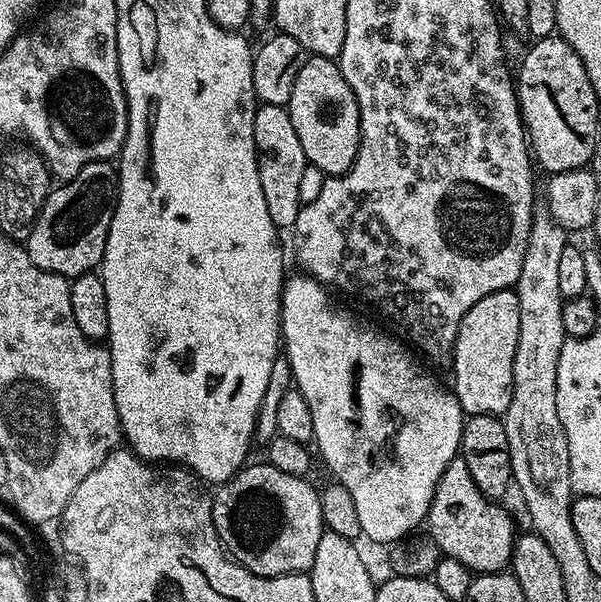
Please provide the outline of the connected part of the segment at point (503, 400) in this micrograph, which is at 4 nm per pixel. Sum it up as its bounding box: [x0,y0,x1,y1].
[449,289,521,416]

